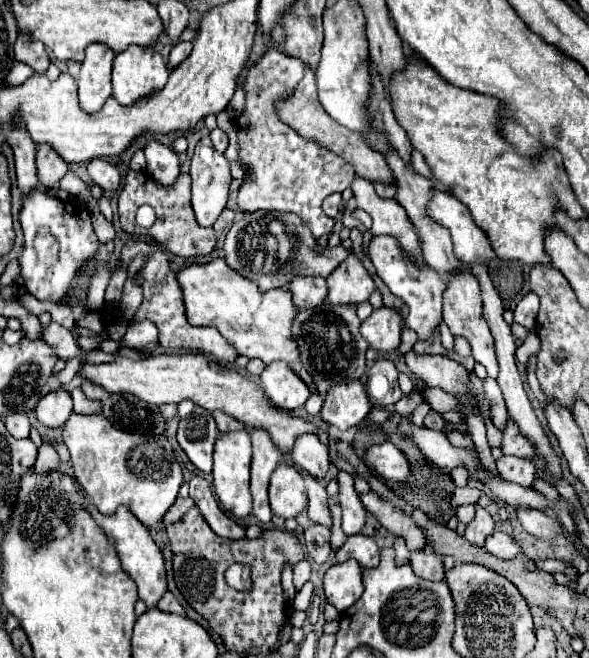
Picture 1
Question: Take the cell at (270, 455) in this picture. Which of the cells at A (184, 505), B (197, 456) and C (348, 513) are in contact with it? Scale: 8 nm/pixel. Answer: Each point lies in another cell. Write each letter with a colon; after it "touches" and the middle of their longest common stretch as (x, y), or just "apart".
A: apart
B: apart
C: apart

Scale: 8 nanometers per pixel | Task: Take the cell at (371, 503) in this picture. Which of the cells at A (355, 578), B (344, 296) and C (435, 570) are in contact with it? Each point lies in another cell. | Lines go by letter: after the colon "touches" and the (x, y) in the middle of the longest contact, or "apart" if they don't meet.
A: apart
B: apart
C: touches (418, 549)

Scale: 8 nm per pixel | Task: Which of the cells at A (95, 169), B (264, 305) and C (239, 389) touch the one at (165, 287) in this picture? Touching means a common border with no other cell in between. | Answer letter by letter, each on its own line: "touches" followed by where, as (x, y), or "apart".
A: apart
B: touches (201, 326)
C: touches (210, 358)

